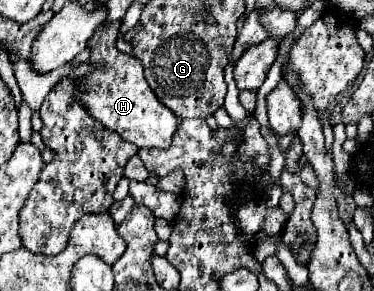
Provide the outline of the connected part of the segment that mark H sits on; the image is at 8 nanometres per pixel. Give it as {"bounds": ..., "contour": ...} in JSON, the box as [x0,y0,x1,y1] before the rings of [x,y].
{"bounds":[76,21,180,149],"contour":[[[120,21],[98,25],[92,39],[88,41],[90,65],[94,65],[94,71],[76,79],[76,91],[84,93],[76,99],[96,121],[104,125],[104,129],[118,133],[124,141],[130,141],[136,147],[166,149],[172,143],[172,135],[176,133],[180,119],[176,119],[176,115],[156,99],[154,91],[144,79],[142,63],[136,57],[116,49],[118,27]]]}

